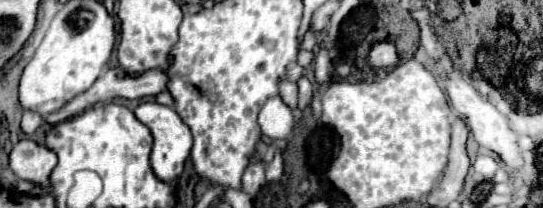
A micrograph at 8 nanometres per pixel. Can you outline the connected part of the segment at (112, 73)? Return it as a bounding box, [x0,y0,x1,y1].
[44,68,168,126]

